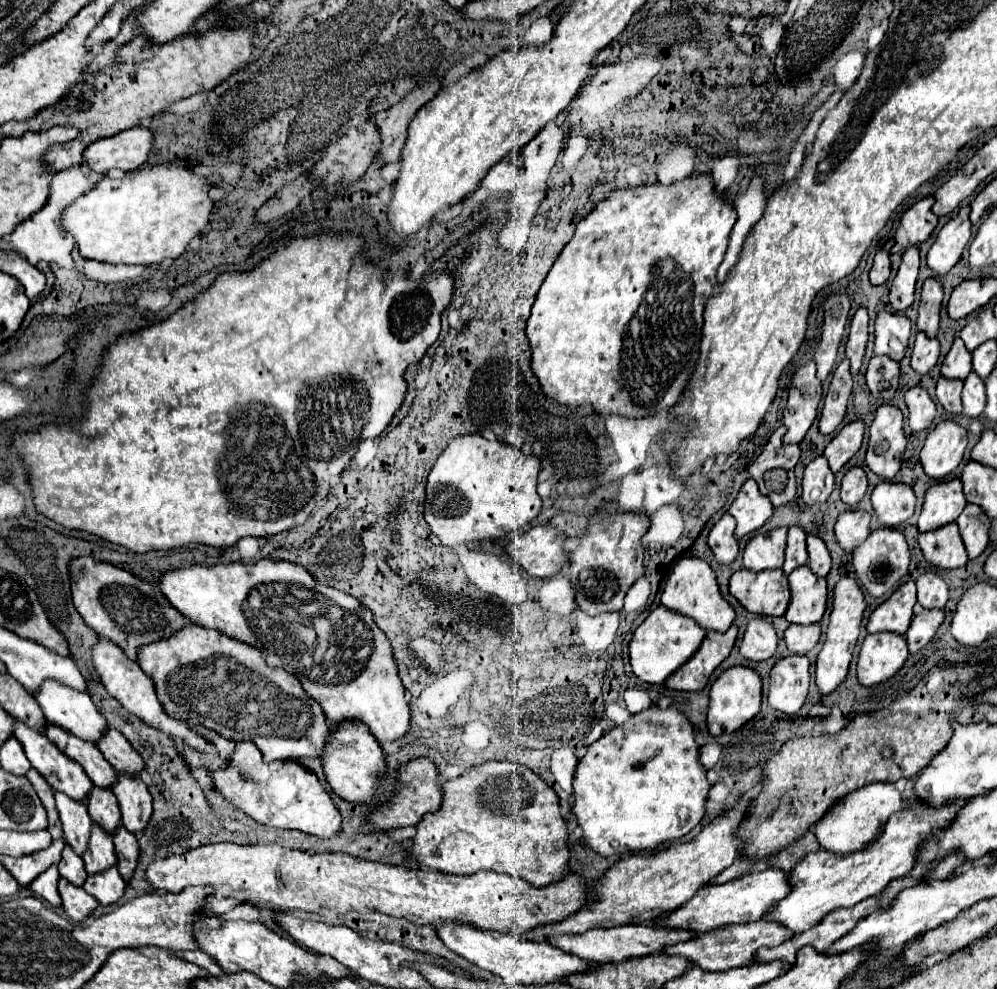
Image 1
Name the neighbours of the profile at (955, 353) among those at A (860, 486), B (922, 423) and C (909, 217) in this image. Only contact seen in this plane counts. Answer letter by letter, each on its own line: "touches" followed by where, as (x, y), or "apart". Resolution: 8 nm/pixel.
A: apart
B: apart
C: apart

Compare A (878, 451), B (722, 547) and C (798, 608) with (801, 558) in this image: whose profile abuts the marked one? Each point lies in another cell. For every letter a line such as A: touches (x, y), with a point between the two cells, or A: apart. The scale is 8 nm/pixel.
A: apart
B: apart
C: touches (796, 567)

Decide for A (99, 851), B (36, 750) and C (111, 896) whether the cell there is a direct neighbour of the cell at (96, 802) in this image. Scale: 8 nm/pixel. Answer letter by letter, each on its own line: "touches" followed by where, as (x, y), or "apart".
A: touches (102, 829)
B: touches (89, 794)
C: apart

